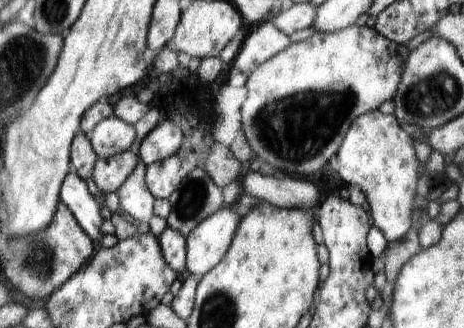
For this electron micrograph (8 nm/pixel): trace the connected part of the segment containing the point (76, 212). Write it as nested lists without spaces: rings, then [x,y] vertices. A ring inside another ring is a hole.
[[[70,170],[69,175],[61,187],[61,203],[69,206],[73,216],[77,218],[78,225],[81,225],[82,231],[85,231],[93,240],[99,241],[103,236],[100,233],[100,225],[103,218],[100,216],[101,206],[97,200],[88,192],[88,186],[75,170]]]

